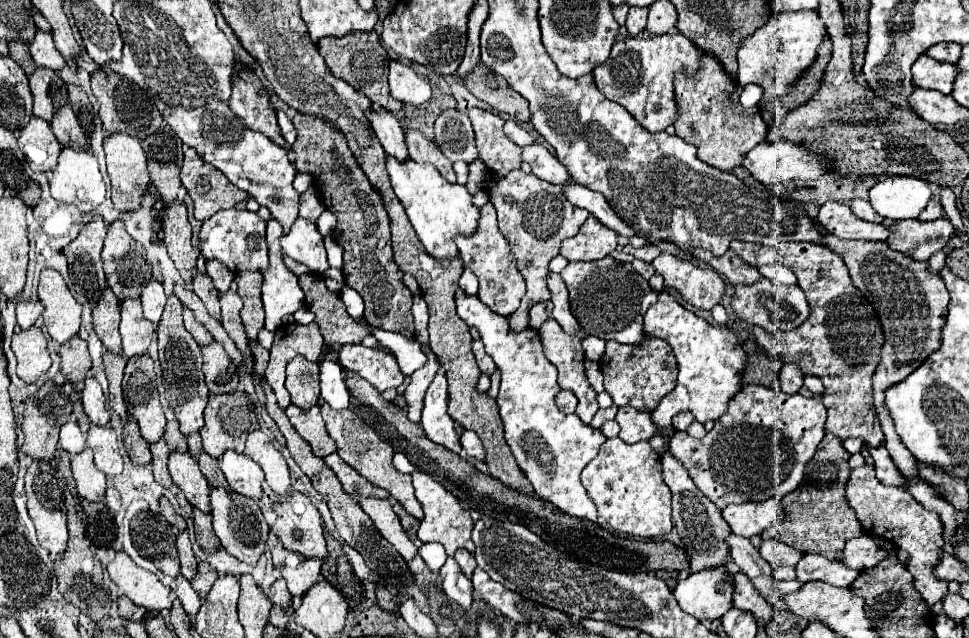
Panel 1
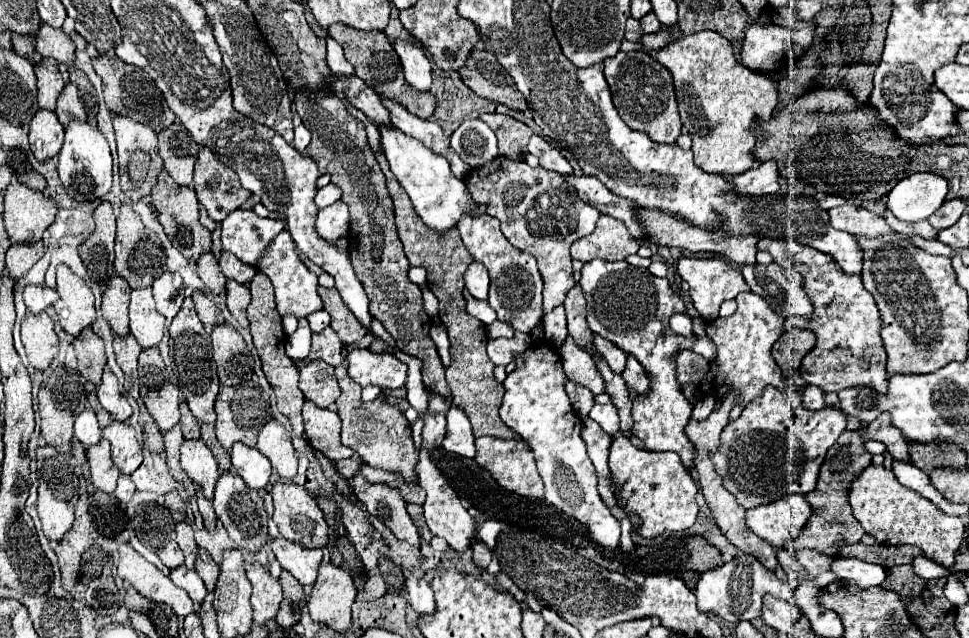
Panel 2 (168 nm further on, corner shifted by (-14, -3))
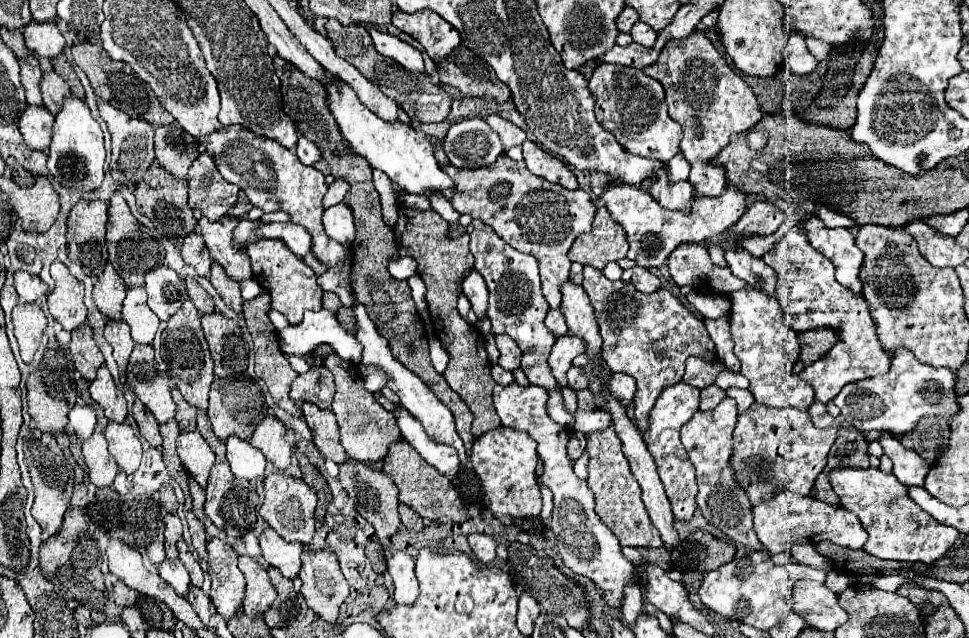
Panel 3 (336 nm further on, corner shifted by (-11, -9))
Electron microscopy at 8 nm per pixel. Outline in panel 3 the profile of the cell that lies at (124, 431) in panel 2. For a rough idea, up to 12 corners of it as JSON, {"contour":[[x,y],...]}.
{"contour":[[110,421],[104,435],[126,475],[140,467],[142,443],[128,423]]}

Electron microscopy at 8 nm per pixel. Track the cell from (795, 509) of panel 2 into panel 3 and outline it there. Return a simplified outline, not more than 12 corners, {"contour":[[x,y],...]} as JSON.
{"contour":[[780,491],[754,507],[770,555],[796,543],[862,549],[854,513]]}

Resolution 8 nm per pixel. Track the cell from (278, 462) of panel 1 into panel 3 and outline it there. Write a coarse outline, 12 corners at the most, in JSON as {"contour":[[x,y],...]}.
{"contour":[[272,415],[250,437],[278,469],[288,469],[288,429]]}

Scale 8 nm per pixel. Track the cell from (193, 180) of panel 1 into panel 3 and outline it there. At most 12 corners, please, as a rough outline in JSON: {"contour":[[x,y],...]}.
{"contour":[[208,153],[188,169],[192,209],[218,221],[238,187],[224,181]]}

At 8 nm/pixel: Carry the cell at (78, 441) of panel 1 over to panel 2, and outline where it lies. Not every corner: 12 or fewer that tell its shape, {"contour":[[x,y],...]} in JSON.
{"contour":[[91,409],[75,419],[75,439],[83,447],[97,445],[101,429]]}

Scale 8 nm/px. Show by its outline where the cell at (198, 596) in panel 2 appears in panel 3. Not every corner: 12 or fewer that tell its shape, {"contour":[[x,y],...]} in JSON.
{"contour":[[166,559],[160,577],[182,597],[190,577],[180,559]]}

